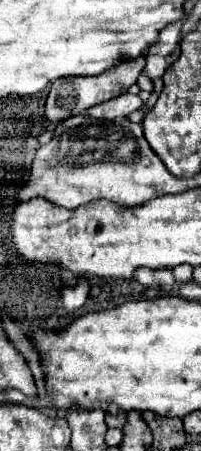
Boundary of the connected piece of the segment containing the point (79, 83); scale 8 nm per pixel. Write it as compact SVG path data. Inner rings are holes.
M144 55L136 57L136 59L126 59L126 61L120 61L116 67L96 75L96 77L72 77L72 79L60 79L56 83L50 85L50 95L48 95L48 101L46 101L46 117L48 121L52 123L62 123L64 119L72 117L72 115L78 115L82 111L86 111L88 107L92 107L94 103L104 103L116 95L122 95L128 91L130 85L136 83L140 71L144 69Z

